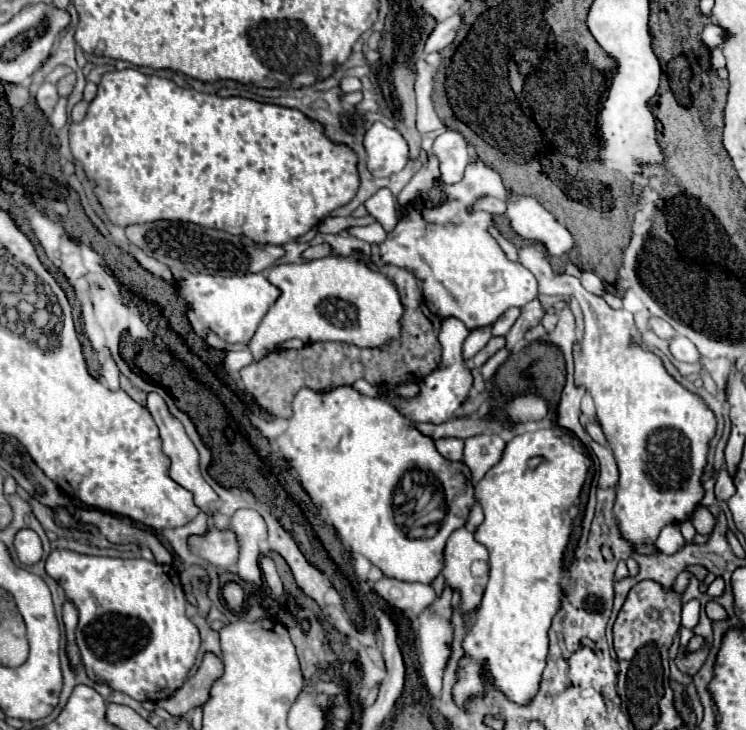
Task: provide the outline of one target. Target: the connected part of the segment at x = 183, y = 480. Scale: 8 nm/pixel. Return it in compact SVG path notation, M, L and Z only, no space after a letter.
M148 393L146 395L146 407L148 407L148 411L150 411L150 415L152 415L152 419L156 421L156 425L158 425L158 429L160 429L160 437L162 437L162 443L164 443L164 453L170 457L170 461L172 461L172 467L170 467L170 477L176 481L176 483L180 483L182 487L186 487L188 491L192 491L194 493L194 501L196 501L196 505L202 509L202 511L206 511L206 513L212 513L212 501L216 501L216 493L214 493L214 489L204 481L204 477L200 475L200 461L198 461L198 451L196 451L196 447L194 447L194 443L190 441L190 437L186 435L186 431L184 431L184 427L182 427L182 423L176 419L176 417L172 417L172 413L168 411L168 405L166 405L166 401L158 395L158 393Z

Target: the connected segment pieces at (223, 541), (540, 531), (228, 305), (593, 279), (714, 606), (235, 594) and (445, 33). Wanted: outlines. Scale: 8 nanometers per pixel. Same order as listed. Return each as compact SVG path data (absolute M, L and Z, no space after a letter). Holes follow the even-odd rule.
M210 529L204 537L190 537L190 547L208 563L218 567L230 567L238 561L238 545L230 529Z
M538 429L532 433L516 435L512 441L508 441L504 459L500 459L500 463L476 483L476 499L484 509L484 521L476 529L474 539L482 543L490 553L490 579L480 605L468 613L462 613L470 623L462 641L466 655L458 661L458 675L452 689L452 697L458 707L464 709L474 697L484 695L486 675L492 677L488 681L490 687L504 693L508 701L522 707L532 703L536 691L540 689L540 679L548 655L548 629L566 597L562 587L562 577L566 573L562 557L573 526L568 511L572 505L578 504L588 475L589 461L586 451L578 451L572 443L564 443L564 439L556 437L552 429ZM534 455L542 455L544 463L530 471L526 461Z
M176 273L176 279L182 281L180 297L188 301L194 311L188 311L188 321L192 329L202 335L202 329L208 327L228 343L242 343L250 339L266 315L270 303L280 297L280 289L268 283L264 273L250 273L240 277L222 277L222 275L190 275Z
M584 271L582 277L580 277L580 281L582 281L582 285L584 285L590 293L594 293L594 295L604 295L604 281L602 281L596 273Z
M710 601L710 603L706 605L706 613L708 613L708 617L710 617L712 621L726 621L726 615L728 615L716 601Z
M228 583L222 589L222 593L224 593L224 599L226 599L226 603L228 603L228 607L232 611L242 611L242 603L246 599L246 593L244 593L244 589L238 583Z
M456 13L456 15L452 15L452 17L448 17L446 21L438 23L438 25L434 27L432 35L428 37L426 53L446 49L446 47L452 43L452 39L456 37L456 31L458 31L460 23L462 23L462 15L460 15L460 13Z

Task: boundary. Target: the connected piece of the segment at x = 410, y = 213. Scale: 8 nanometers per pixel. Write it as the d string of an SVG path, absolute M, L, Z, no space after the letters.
M476 159L468 163L464 171L464 179L460 183L452 183L452 185L442 183L440 187L444 191L444 199L434 207L428 207L422 199L408 203L402 209L396 227L388 233L388 237L384 239L384 243L380 243L378 249L382 263L402 267L420 281L424 301L434 315L438 315L440 319L448 319L448 315L452 315L472 331L496 323L496 319L510 307L524 307L528 301L532 301L538 295L538 283L526 267L522 267L520 263L512 263L500 249L498 241L488 233L488 227L494 225L492 213L472 211L476 201L488 195L498 197L502 201L510 199L512 193L506 189L502 177L494 169L486 167L482 159Z

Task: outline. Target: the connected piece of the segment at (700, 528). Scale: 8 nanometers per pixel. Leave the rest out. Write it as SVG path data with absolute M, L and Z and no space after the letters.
M698 507L696 513L694 513L694 517L692 517L692 523L694 523L694 527L696 527L698 533L710 535L712 529L714 529L716 519L714 519L714 515L706 507Z

